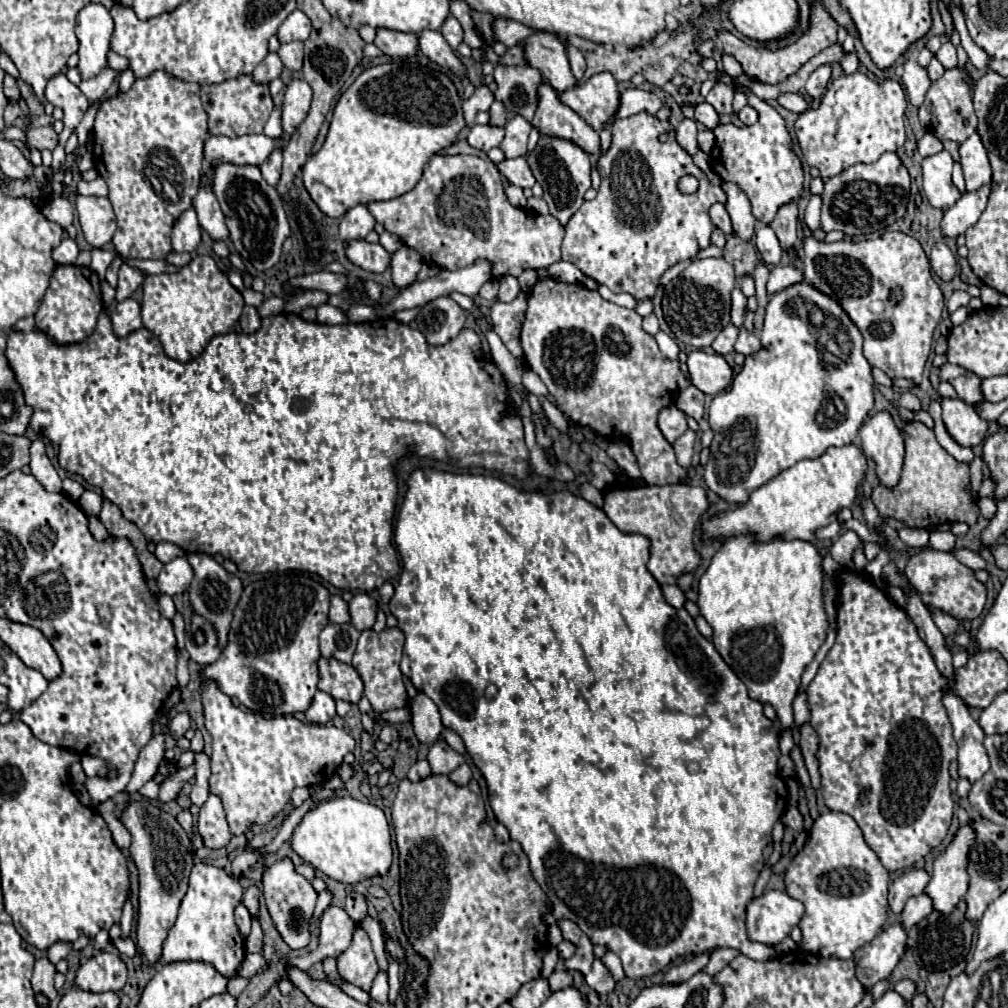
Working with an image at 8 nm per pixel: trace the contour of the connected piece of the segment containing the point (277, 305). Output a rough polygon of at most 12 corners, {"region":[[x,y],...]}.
{"region":[[269,298],[257,310],[261,318],[281,314],[285,300]]}

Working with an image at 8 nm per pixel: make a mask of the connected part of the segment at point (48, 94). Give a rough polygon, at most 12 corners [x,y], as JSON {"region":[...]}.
{"region":[[55,74],[45,98],[63,108],[64,129],[52,151],[52,168],[66,160],[69,136],[79,126],[89,100],[67,80]]}

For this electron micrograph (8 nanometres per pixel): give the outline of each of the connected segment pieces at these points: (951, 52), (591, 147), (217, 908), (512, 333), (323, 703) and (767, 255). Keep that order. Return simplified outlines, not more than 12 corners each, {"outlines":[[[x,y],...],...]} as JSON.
{"outlines":[[[947,40],[935,58],[945,68],[957,66],[955,46]],[[549,84],[539,86],[533,124],[541,134],[573,140],[601,154],[599,134],[559,102]],[[197,862],[157,964],[205,962],[233,978],[243,888]],[[521,292],[495,302],[491,322],[507,350],[523,360],[519,332],[527,310]],[[327,692],[315,694],[307,720],[327,724],[337,714]],[[761,226],[755,244],[767,264],[779,264],[783,248],[771,230]]]}

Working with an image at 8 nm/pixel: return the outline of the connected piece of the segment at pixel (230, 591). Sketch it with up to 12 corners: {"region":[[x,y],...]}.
{"region":[[187,554],[191,606],[227,644],[243,584],[207,554]]}

